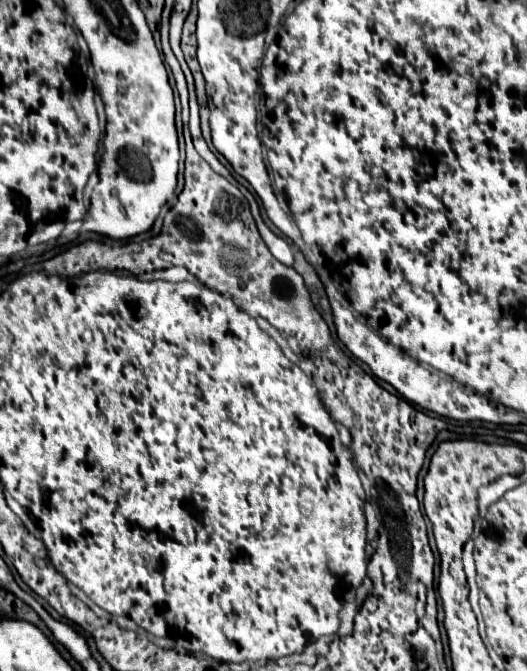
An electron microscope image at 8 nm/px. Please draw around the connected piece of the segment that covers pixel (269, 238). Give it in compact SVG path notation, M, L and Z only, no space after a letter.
M248 191L248 195L246 195L246 199L250 201L254 221L256 221L256 225L258 225L258 231L260 231L262 239L266 241L266 245L268 245L270 253L272 253L280 263L284 263L284 265L294 265L294 253L292 253L290 243L285 238L274 235L274 233L266 227L266 223L264 223L264 221L262 221L262 217L260 217L260 209L258 209L256 197L254 197L250 191Z

